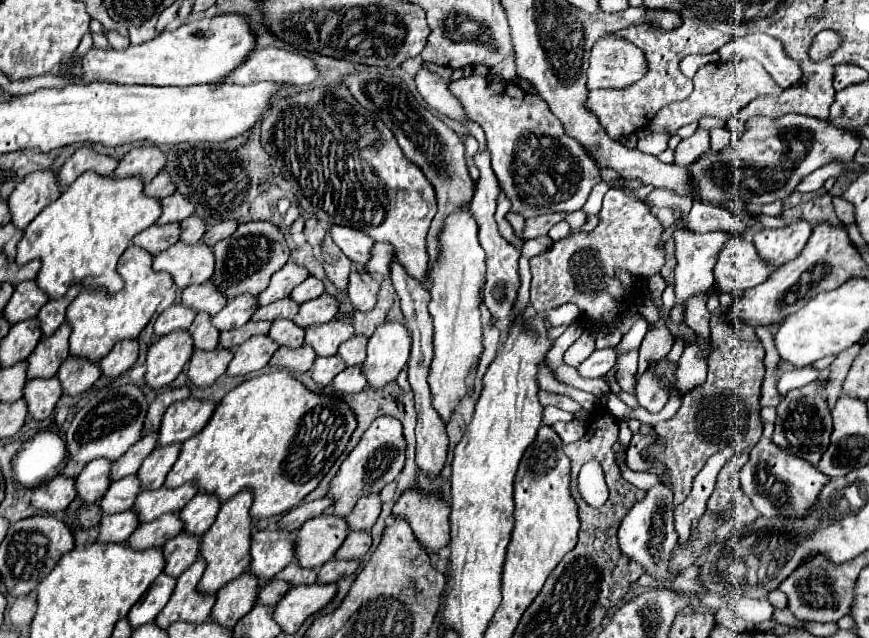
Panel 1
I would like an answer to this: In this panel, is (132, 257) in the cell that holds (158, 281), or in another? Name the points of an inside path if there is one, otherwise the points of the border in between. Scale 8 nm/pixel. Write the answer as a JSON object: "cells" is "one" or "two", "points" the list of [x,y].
{"cells":"one","points":[[147,283]]}

